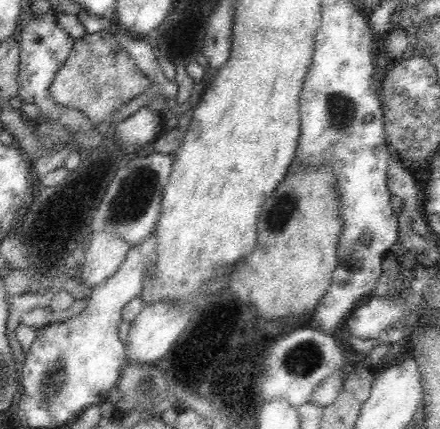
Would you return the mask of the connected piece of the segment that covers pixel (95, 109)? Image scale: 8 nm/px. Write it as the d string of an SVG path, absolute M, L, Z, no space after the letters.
M103 29L83 34L74 40L69 57L51 84L50 96L59 105L81 110L97 126L105 117L113 116L133 97L141 95L153 85L118 39L109 33L109 29Z

